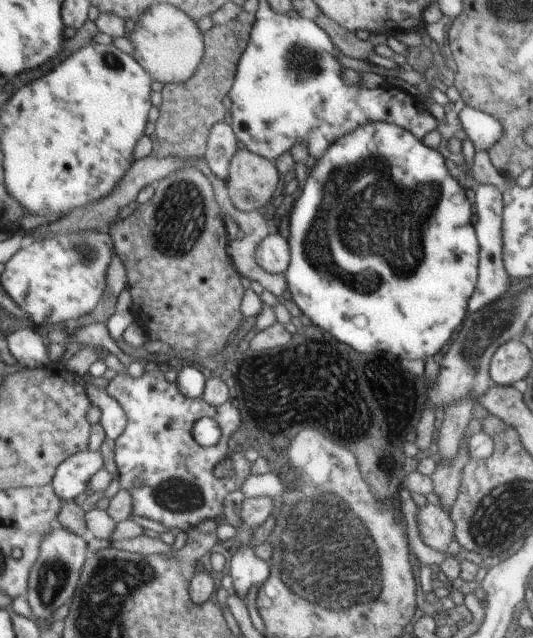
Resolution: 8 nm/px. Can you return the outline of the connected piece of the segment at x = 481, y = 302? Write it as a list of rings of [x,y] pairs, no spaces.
[[[479,185],[474,189],[477,210],[477,219],[474,229],[480,244],[478,279],[475,290],[468,302],[468,311],[475,313],[507,295],[510,276],[506,271],[503,260],[503,235],[502,235],[502,214],[504,213],[502,190],[493,185]]]

